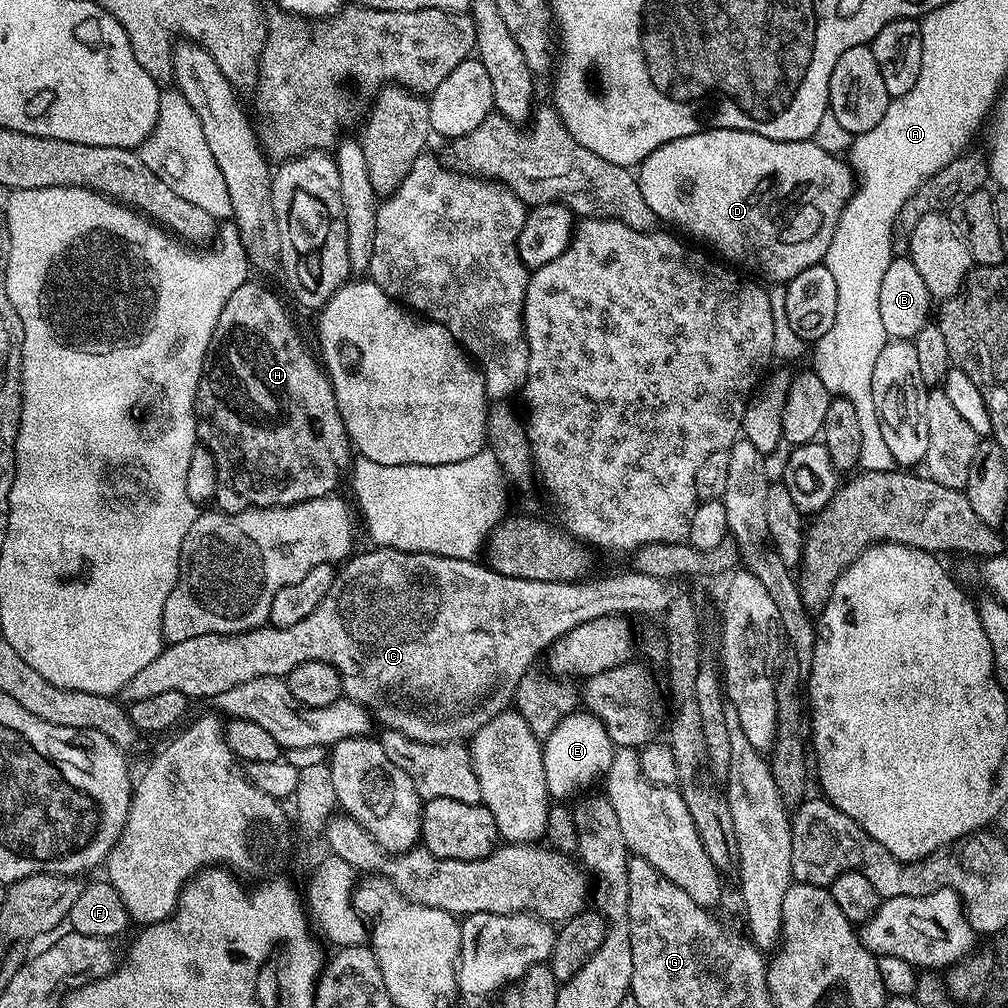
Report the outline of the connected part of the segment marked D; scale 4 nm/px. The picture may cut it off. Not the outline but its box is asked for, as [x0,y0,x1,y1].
[638,128,854,282]

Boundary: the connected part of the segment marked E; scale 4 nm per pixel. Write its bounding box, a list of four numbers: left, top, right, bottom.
[542,710,614,802]

